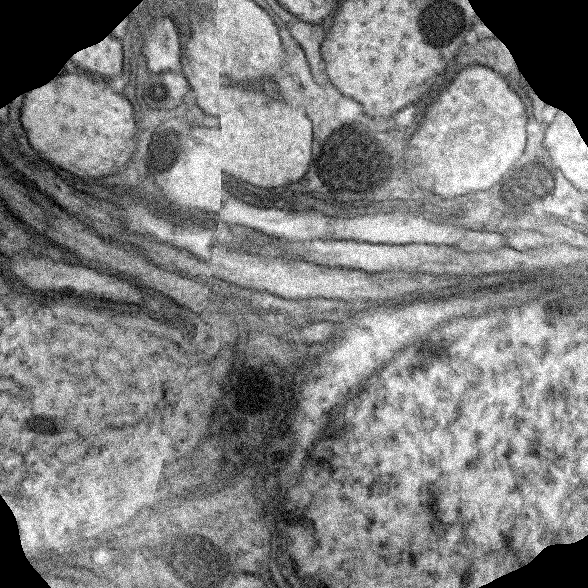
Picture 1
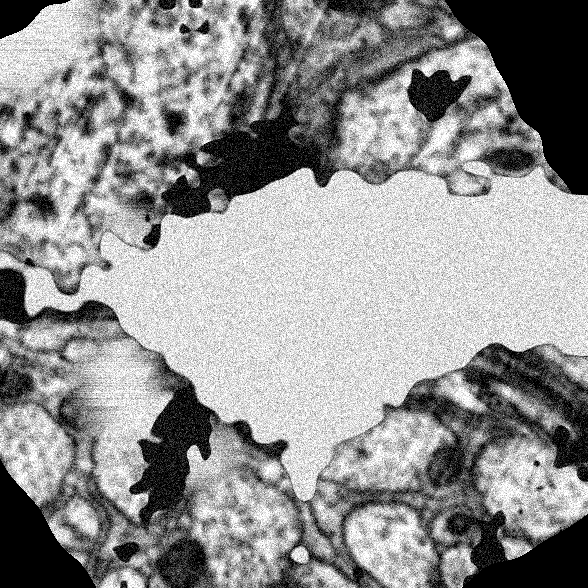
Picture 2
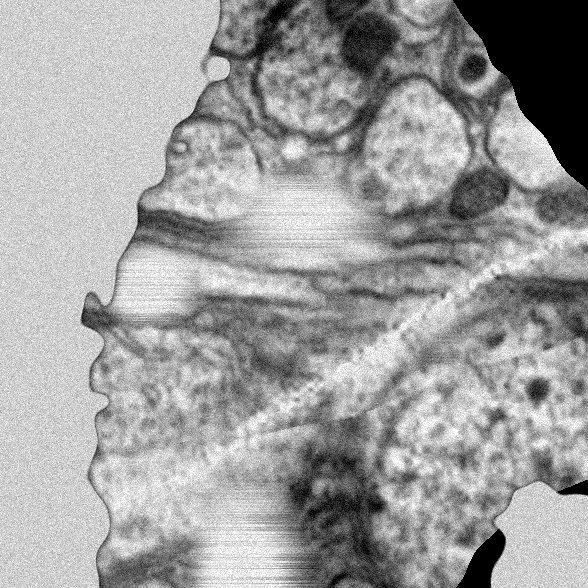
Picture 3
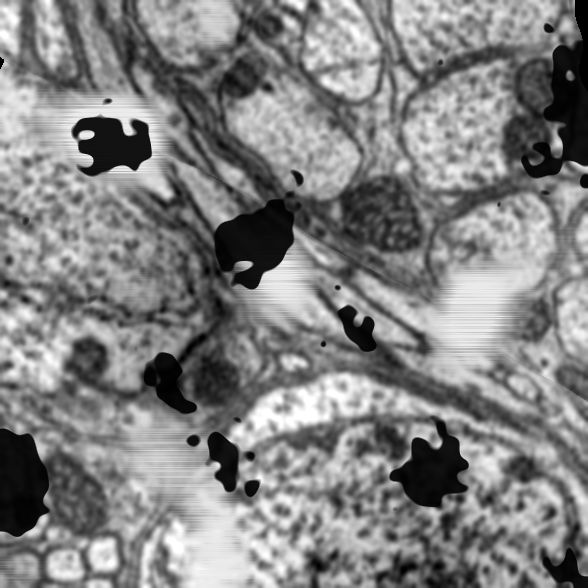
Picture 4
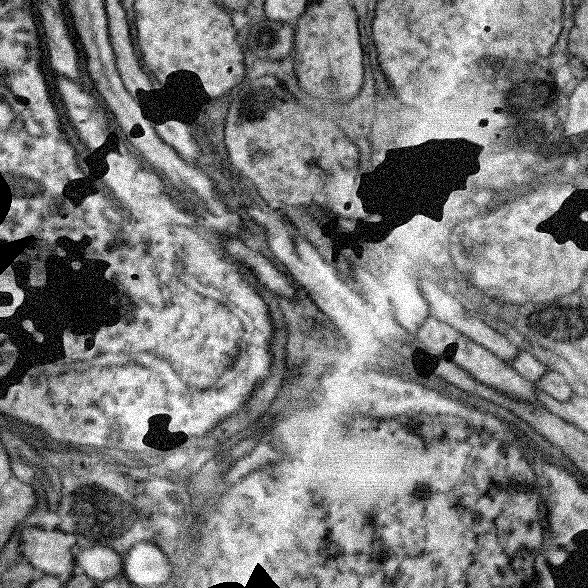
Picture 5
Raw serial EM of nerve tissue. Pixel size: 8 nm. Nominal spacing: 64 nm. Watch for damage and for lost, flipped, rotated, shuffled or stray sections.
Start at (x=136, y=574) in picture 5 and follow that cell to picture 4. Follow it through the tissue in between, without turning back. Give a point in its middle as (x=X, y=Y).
(x=104, y=556)

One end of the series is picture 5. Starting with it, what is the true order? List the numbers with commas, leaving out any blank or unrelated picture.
5, 3, 2, 1, 4

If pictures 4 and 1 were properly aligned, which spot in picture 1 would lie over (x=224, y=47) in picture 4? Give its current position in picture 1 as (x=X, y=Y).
(x=129, y=137)

